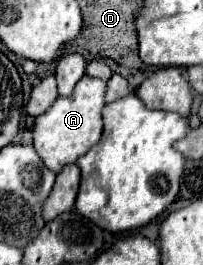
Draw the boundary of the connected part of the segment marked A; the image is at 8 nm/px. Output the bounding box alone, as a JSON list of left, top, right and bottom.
[33,78,107,174]

